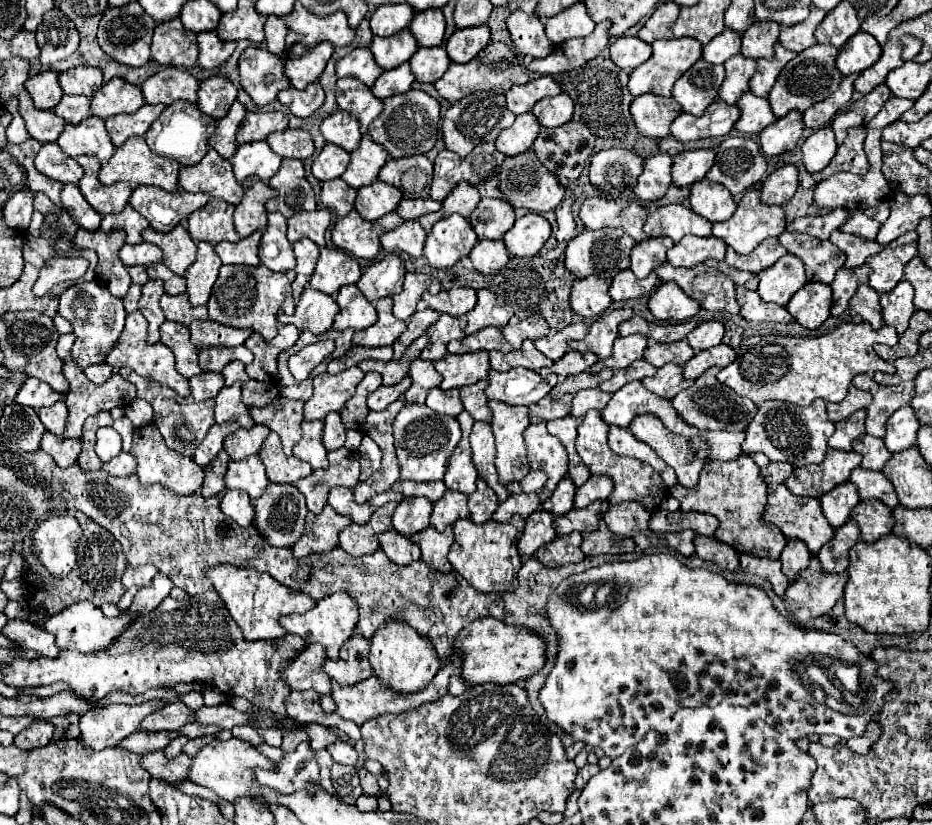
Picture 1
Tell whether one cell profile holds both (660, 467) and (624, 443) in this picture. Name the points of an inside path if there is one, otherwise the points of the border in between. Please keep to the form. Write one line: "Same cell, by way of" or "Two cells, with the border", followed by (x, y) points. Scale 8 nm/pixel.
Same cell, by way of (642, 451)

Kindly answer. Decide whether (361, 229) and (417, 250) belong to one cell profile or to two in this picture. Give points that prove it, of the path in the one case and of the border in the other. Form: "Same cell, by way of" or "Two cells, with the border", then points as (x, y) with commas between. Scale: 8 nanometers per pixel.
Two cells, with the border (383, 252), (380, 241), (381, 236), (385, 232), (389, 232), (389, 230), (401, 227), (404, 221)

